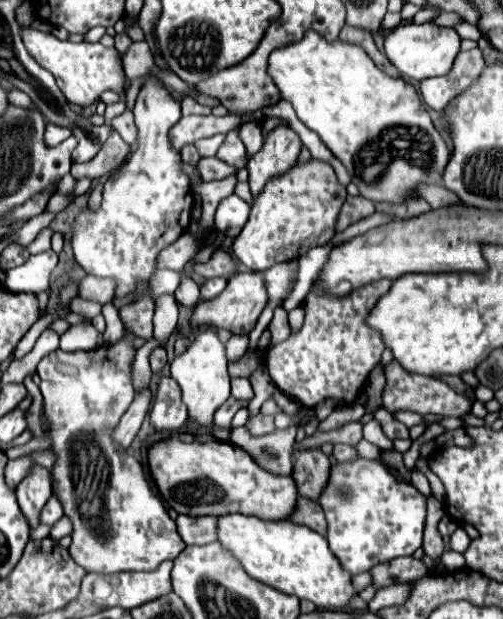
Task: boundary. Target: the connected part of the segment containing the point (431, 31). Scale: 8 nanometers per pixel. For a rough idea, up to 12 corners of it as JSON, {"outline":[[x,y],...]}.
{"outline":[[401,23],[385,57],[405,79],[445,75],[461,37],[451,27]]}

